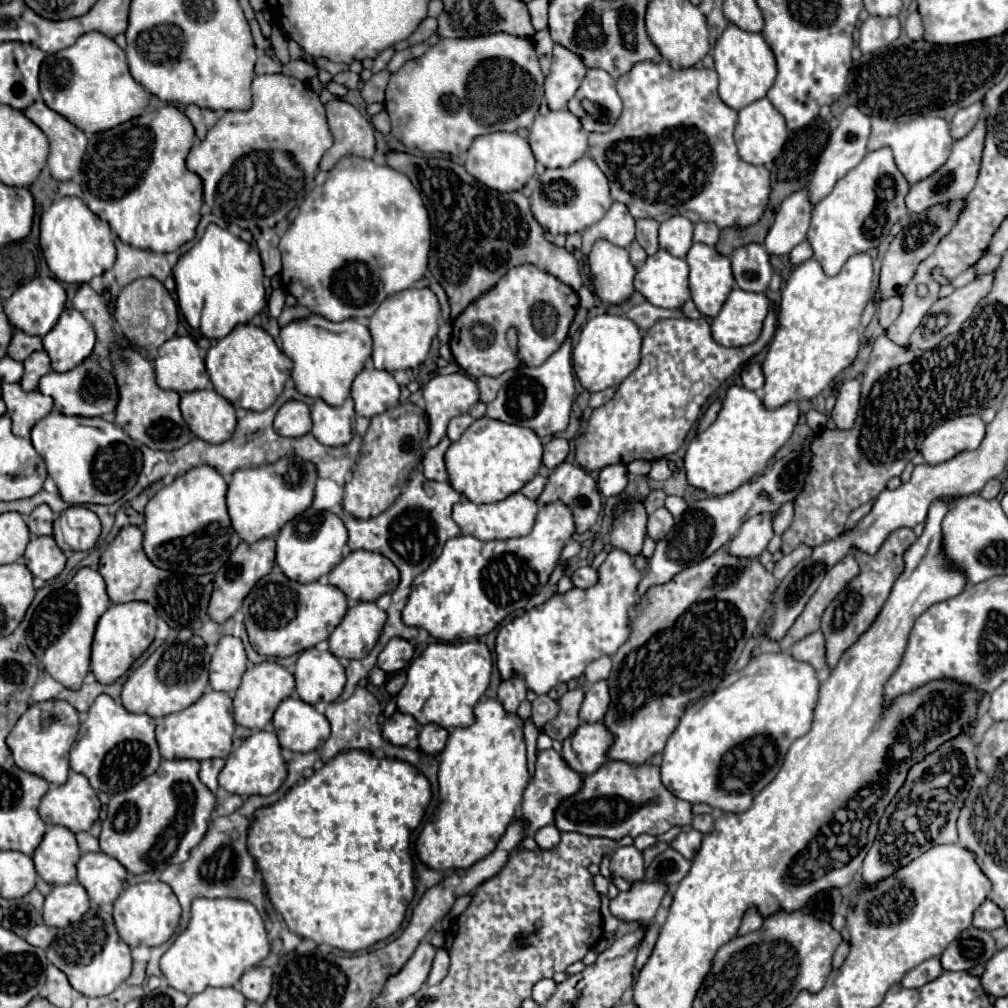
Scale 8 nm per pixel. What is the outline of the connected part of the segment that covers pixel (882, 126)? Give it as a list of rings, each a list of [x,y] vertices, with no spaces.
[[[872,118],[872,134],[868,140],[868,150],[878,150],[882,146],[890,146],[894,152],[896,166],[906,174],[910,184],[916,184],[930,174],[934,174],[950,156],[952,150],[950,126],[944,118],[914,118],[910,122],[886,122],[884,118]]]

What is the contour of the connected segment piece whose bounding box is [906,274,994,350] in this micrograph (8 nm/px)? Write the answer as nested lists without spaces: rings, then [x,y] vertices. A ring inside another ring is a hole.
[[[988,274],[988,276],[978,276],[974,282],[970,282],[968,286],[962,286],[962,288],[956,288],[954,294],[950,294],[948,298],[940,298],[938,302],[932,304],[932,308],[928,310],[928,314],[924,316],[922,324],[912,332],[910,336],[910,342],[906,344],[908,350],[928,350],[928,348],[934,348],[936,344],[940,344],[946,336],[958,332],[964,324],[964,320],[970,318],[970,314],[974,312],[976,304],[980,302],[980,298],[984,298],[988,292],[990,292],[990,286],[992,286],[992,280],[994,276]]]

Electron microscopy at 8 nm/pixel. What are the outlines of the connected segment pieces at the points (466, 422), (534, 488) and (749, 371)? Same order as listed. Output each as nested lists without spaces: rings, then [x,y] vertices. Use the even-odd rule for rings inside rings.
[[[462,414],[462,416],[452,418],[450,424],[448,424],[448,438],[450,438],[452,442],[458,440],[458,438],[462,436],[462,432],[464,432],[472,422],[474,422],[474,420],[472,420],[470,414]]]
[[[536,474],[536,476],[522,488],[522,494],[528,496],[530,500],[538,500],[538,496],[540,496],[542,490],[544,490],[544,484],[546,484],[546,478],[540,476],[540,474]]]
[[[750,362],[744,370],[742,370],[742,382],[748,390],[760,390],[764,386],[764,374],[762,374],[762,366],[758,362]]]

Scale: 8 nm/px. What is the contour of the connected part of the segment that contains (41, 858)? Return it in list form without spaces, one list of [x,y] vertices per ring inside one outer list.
[[[50,826],[34,852],[34,864],[40,878],[48,884],[70,884],[76,880],[76,862],[80,850],[74,832],[64,826]]]

